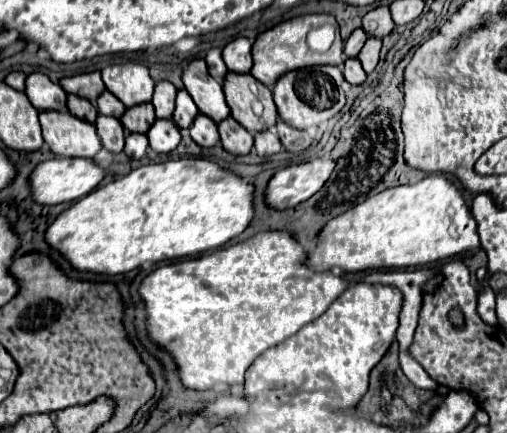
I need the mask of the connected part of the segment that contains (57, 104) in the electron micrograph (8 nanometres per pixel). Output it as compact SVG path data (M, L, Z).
M44 73L28 75L24 93L38 111L66 111L66 93Z

